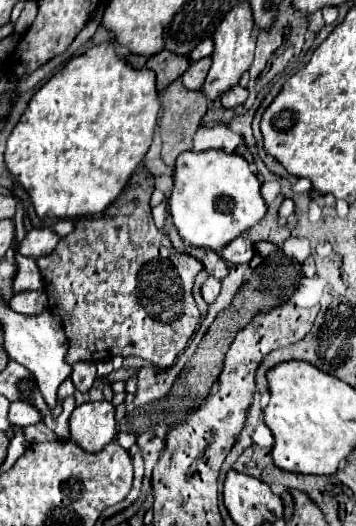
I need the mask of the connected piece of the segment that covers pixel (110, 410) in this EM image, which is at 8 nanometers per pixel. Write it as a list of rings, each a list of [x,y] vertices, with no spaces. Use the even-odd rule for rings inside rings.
[[[106,400],[84,402],[70,414],[70,438],[86,452],[98,452],[116,438],[114,406]]]

